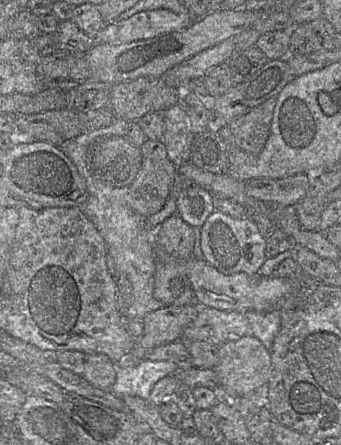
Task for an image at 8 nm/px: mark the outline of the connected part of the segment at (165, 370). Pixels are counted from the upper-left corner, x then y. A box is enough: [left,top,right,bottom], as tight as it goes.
[111,358,178,400]

